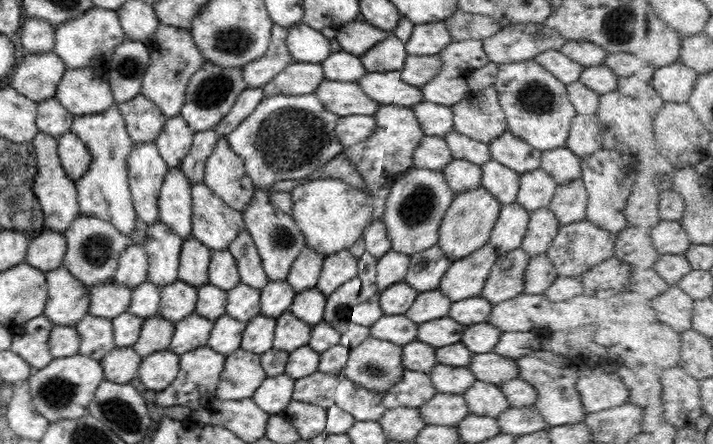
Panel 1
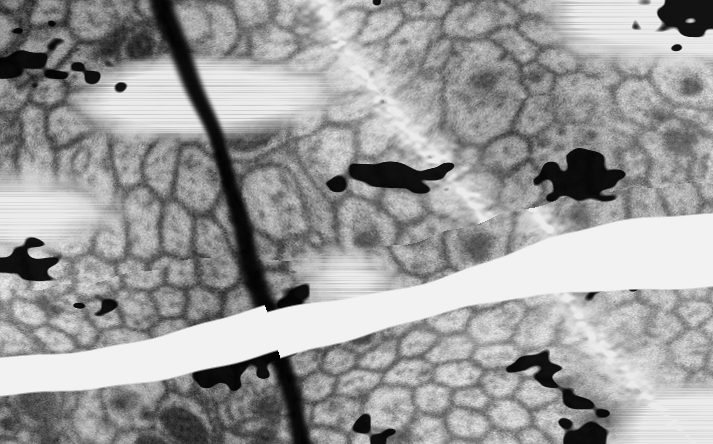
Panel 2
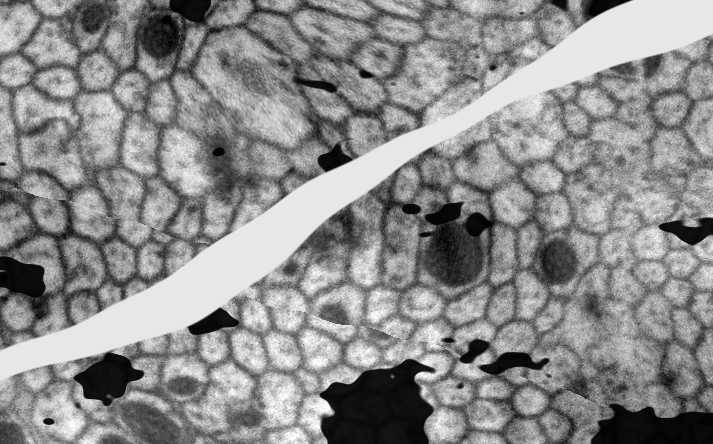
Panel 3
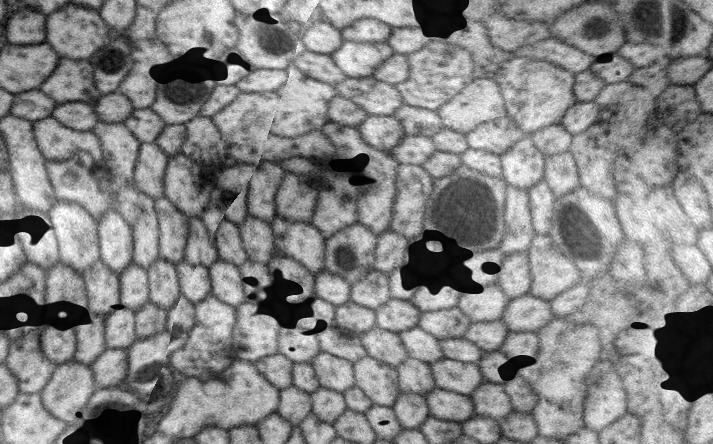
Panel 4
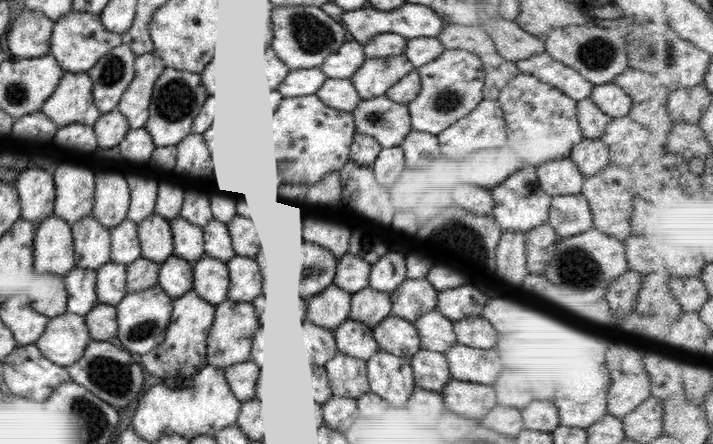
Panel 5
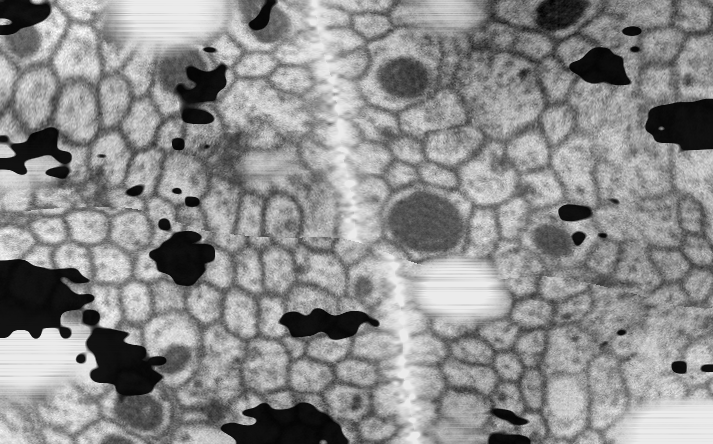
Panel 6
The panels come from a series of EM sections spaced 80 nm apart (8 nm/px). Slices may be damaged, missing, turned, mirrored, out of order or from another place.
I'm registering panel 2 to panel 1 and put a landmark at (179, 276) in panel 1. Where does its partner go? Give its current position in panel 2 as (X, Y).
(165, 252)

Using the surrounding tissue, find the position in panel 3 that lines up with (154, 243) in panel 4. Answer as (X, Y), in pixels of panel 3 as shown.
(134, 210)

